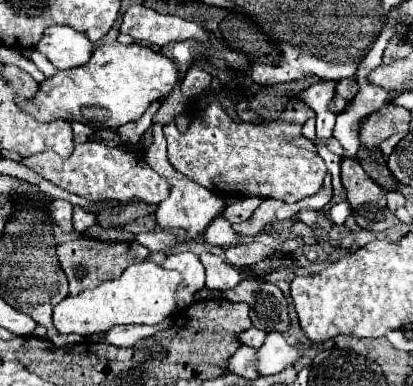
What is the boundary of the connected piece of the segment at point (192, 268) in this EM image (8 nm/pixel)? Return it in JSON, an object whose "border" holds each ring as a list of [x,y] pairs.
{"border":[[[181,251],[181,253],[171,253],[163,259],[161,263],[165,269],[175,269],[183,275],[183,281],[177,289],[177,303],[179,309],[187,307],[193,303],[195,293],[205,287],[205,269],[199,257],[191,251]]]}

